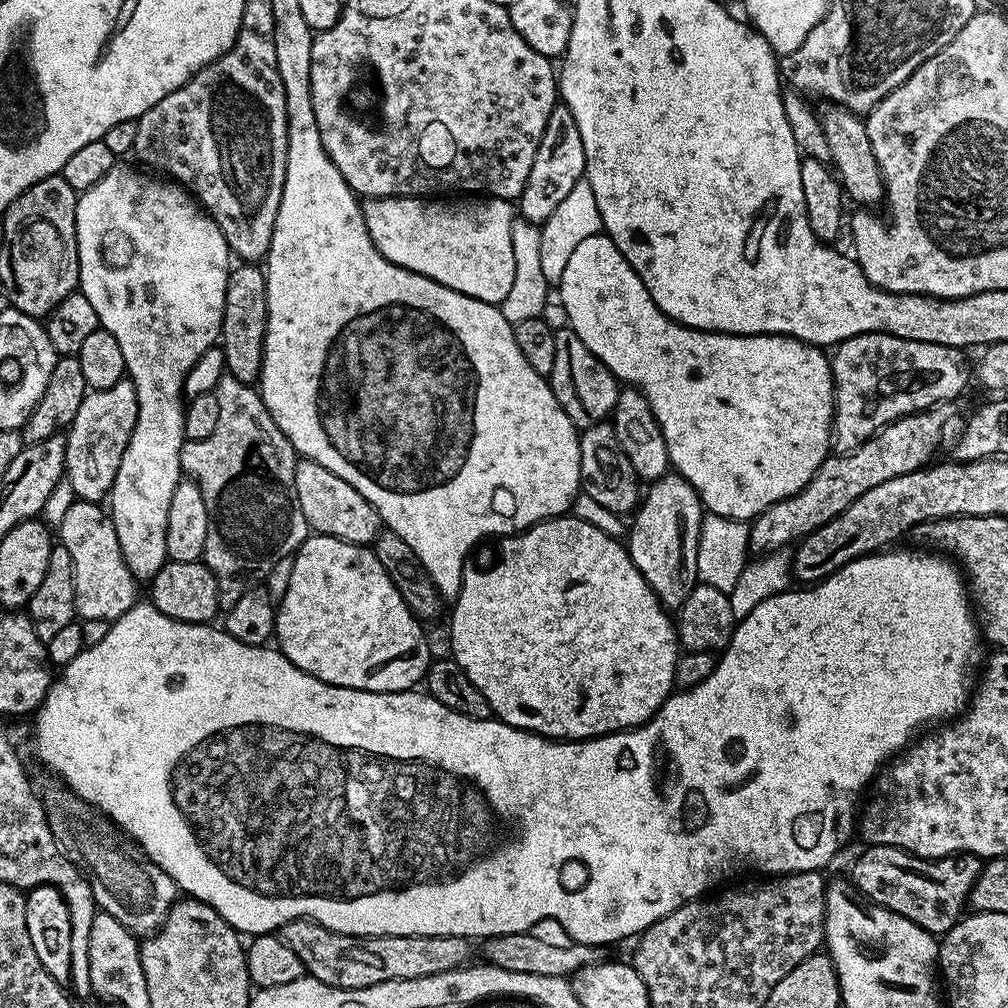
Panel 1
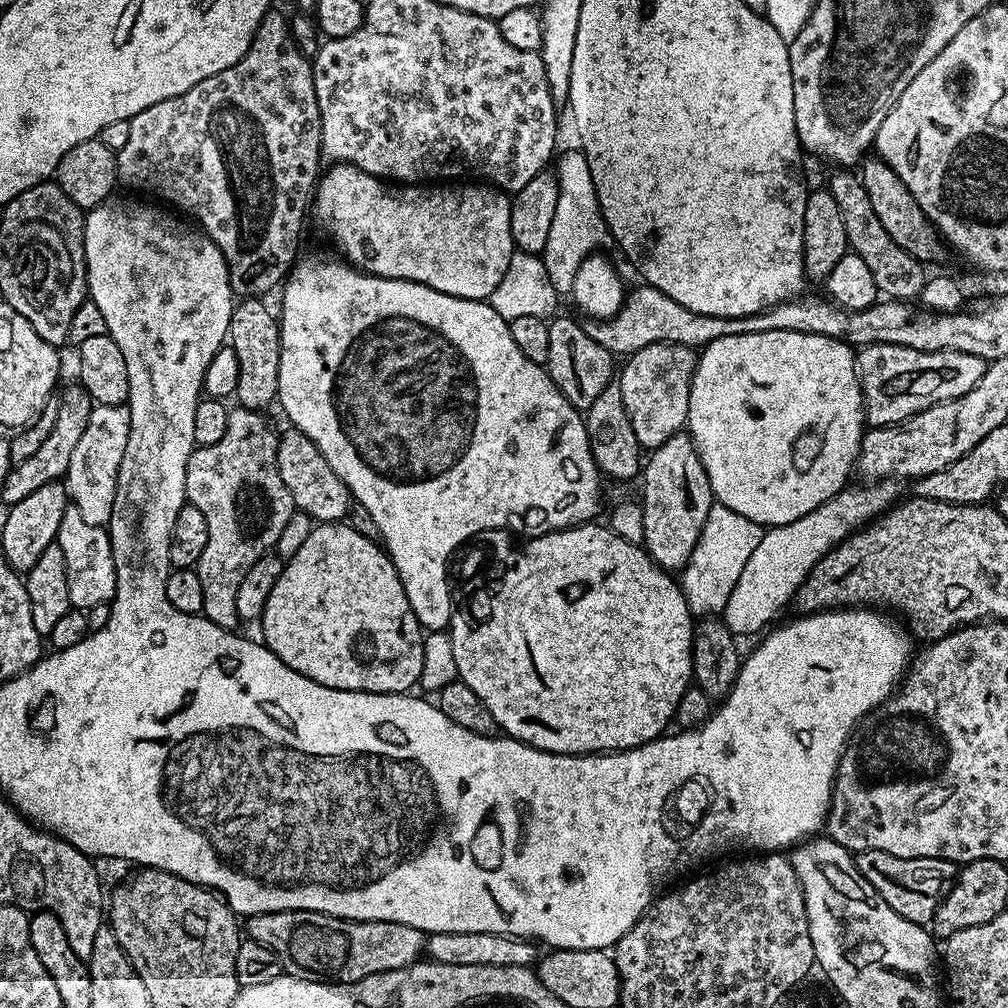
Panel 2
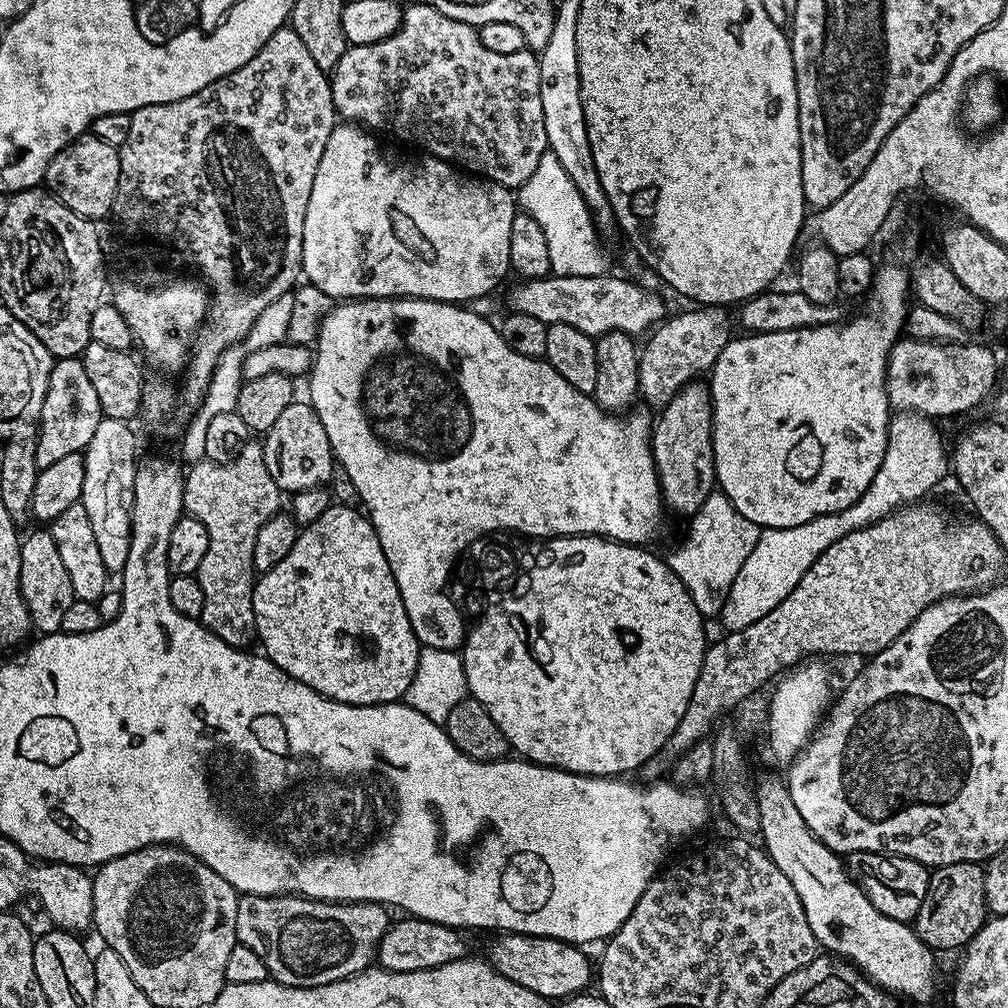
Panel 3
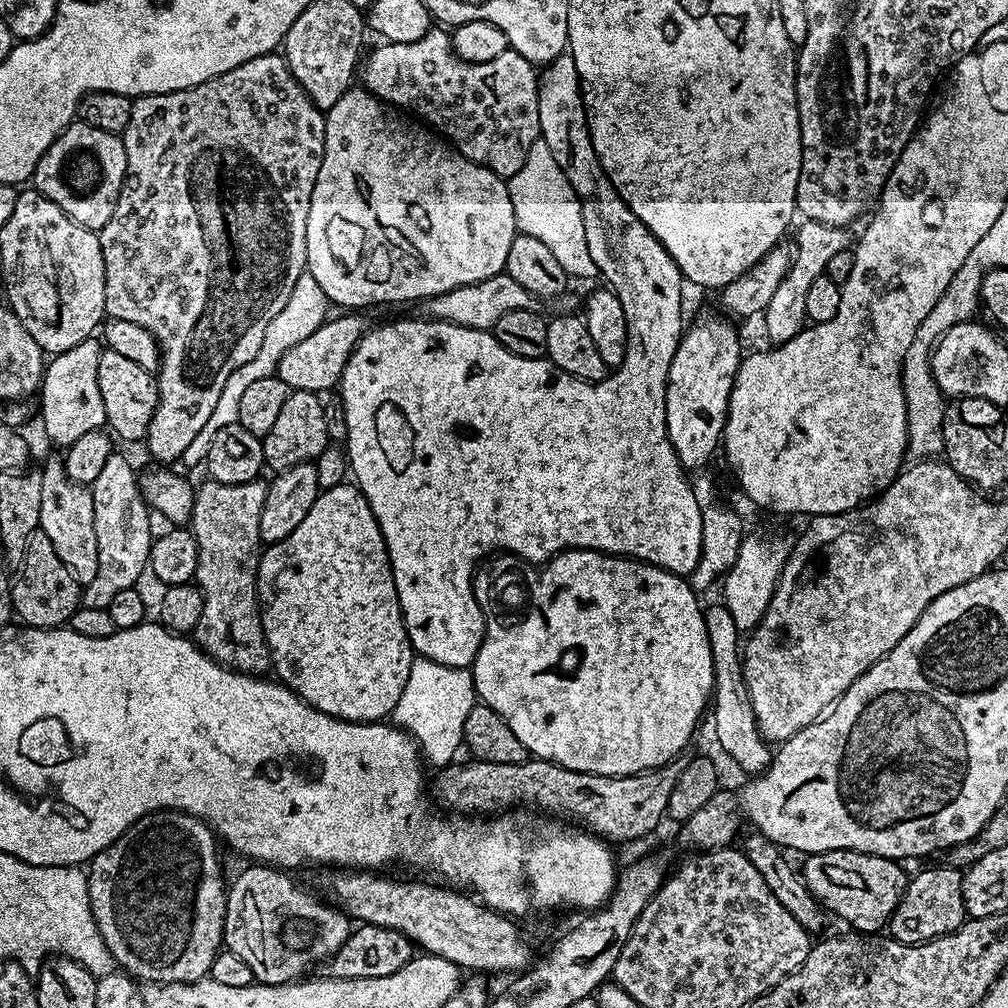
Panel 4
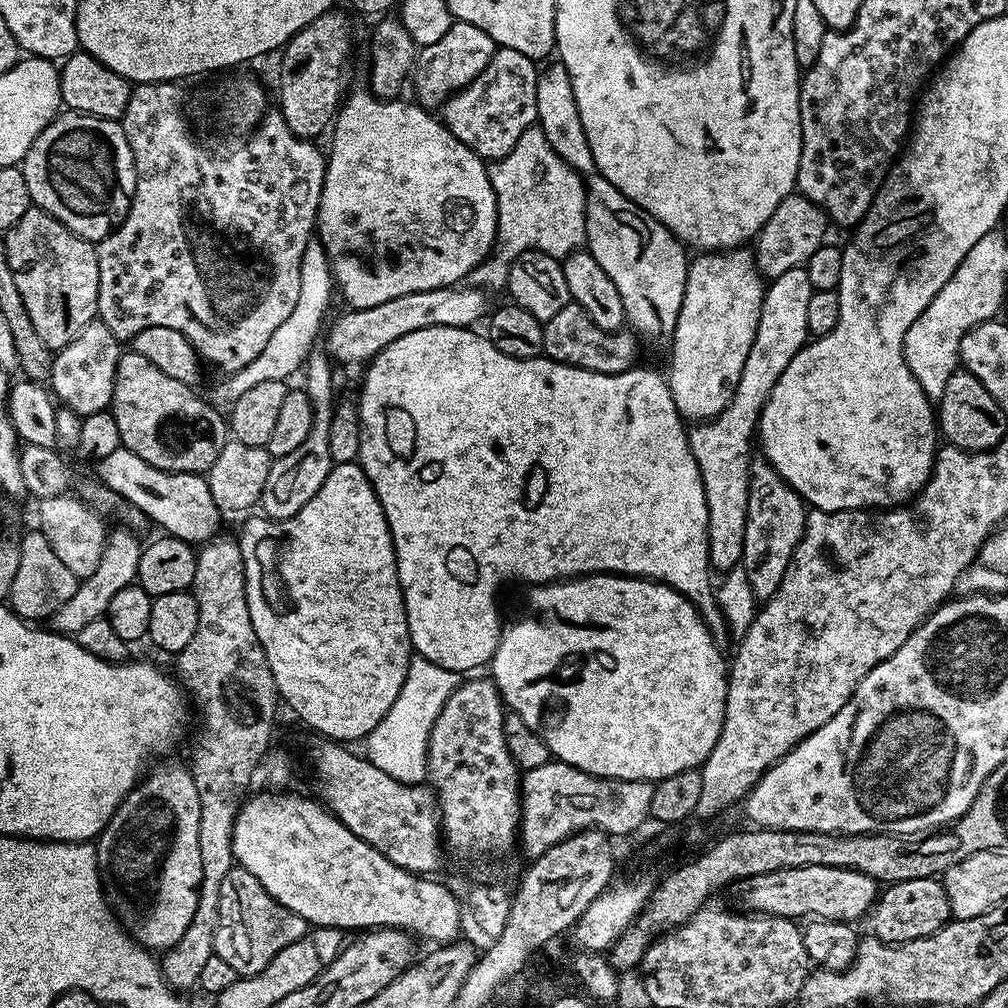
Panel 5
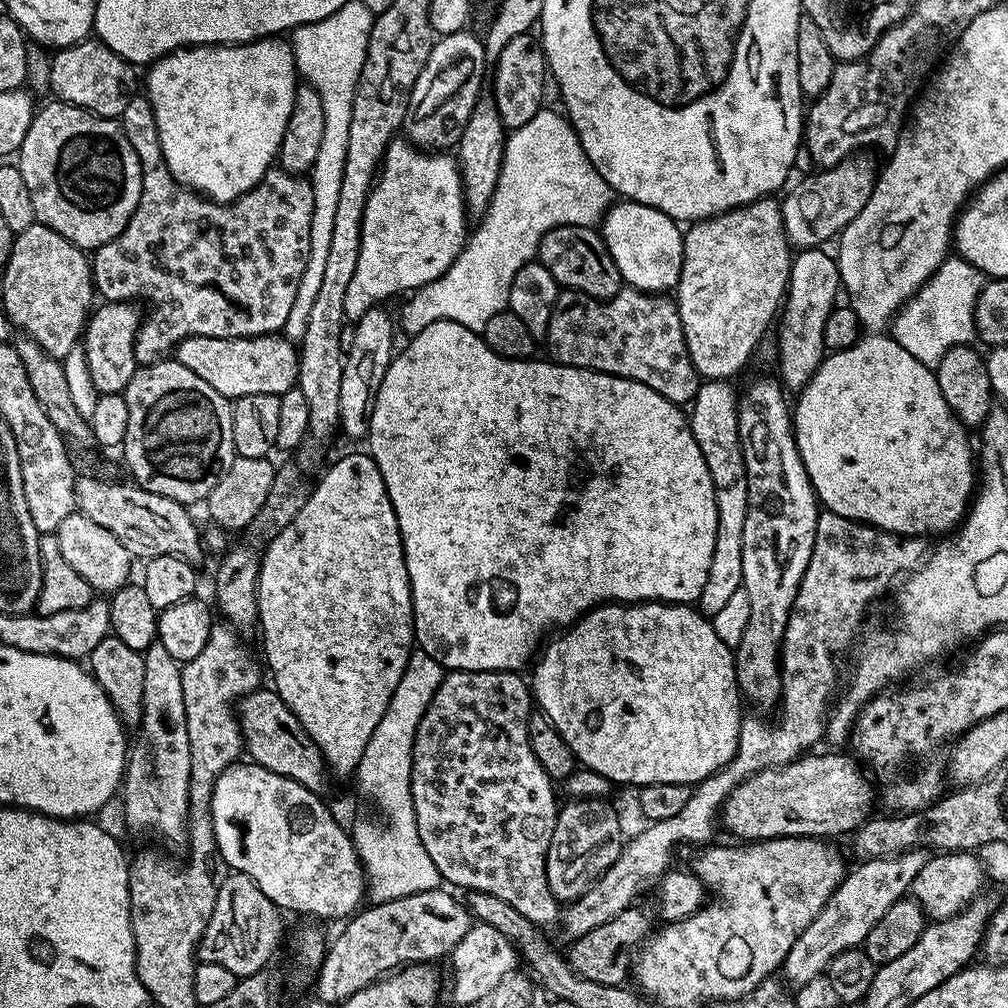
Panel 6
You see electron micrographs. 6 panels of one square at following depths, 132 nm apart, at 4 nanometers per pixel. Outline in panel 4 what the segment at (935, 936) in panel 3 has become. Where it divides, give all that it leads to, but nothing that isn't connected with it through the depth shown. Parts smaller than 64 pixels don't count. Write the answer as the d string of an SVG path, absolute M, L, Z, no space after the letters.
M951 866L924 868L908 881L908 888L888 920L891 939L903 944L925 944L935 936L945 936L958 930L968 916L964 901L964 877L961 869Z

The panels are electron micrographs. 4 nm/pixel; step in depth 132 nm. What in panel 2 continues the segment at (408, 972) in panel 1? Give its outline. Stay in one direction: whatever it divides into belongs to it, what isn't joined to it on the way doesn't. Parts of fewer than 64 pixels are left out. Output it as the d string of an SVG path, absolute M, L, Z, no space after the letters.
M282 910L247 917L246 936L262 942L266 950L274 950L287 975L319 984L352 984L370 974L415 964L426 952L426 934L414 926L377 920L343 920L310 910Z

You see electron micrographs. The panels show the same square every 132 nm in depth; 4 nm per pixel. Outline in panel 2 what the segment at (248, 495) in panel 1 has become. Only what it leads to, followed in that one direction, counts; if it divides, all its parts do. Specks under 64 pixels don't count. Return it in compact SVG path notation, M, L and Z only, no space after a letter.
M233 407L228 413L226 434L221 441L214 442L214 446L197 447L186 466L184 495L187 503L198 506L198 510L202 510L202 515L206 517L206 550L202 550L202 558L198 558L194 569L198 574L198 582L202 582L202 615L219 628L229 630L241 623L237 599L242 578L246 578L250 566L254 566L258 558L269 555L275 549L278 538L282 538L286 522L290 522L293 512L297 511L294 498L290 498L290 490L286 490L286 482L282 482L282 474L278 474L280 438L277 429L272 429L264 416L267 415L263 411Z

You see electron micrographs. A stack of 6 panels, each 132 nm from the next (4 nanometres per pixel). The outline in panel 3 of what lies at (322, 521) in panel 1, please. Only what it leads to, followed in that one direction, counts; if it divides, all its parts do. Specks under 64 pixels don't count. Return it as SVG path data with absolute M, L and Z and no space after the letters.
M293 402L286 406L274 426L270 426L270 430L262 436L266 470L270 470L270 478L274 478L274 482L284 494L327 485L331 478L334 457L330 438L326 438L326 426L322 426L311 403L303 403Z

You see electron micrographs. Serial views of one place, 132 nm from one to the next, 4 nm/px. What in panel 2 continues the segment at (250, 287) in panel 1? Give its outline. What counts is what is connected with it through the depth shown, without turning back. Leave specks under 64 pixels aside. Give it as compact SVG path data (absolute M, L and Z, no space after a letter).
M244 298L232 309L230 340L240 363L234 400L241 408L255 412L268 410L278 400L278 366L280 365L280 322L260 298Z

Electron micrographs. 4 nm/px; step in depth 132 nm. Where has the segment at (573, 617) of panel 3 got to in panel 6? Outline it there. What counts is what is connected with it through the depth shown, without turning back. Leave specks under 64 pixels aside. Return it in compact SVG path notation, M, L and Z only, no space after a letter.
M609 602L585 612L575 624L565 627L557 636L560 637L548 649L545 647L535 661L536 669L533 670L532 676L530 675L530 691L535 707L543 712L546 718L550 718L554 730L558 730L562 738L566 738L566 746L570 746L577 761L587 771L602 774L616 786L620 784L639 786L650 782L678 782L695 786L707 776L713 776L718 770L725 768L734 758L742 719L742 711L740 712L742 697L740 689L736 687L736 657L733 649L728 648L726 642L718 638L718 634L714 634L711 619L703 612L686 604Z

